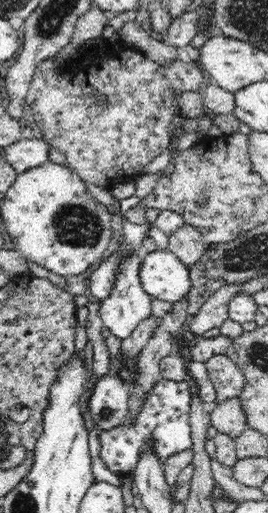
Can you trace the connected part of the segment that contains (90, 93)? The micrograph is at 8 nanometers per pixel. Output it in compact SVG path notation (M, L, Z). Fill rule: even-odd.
M100 37L103 44L98 48L92 48L91 50L86 50L83 54L78 54L78 50L81 49L82 45L76 49L74 55L70 55L67 59L58 60L56 56L50 56L46 58L43 62L38 64L36 71L33 75L33 82L30 85L30 91L28 91L25 101L27 105L30 106L30 111L32 111L32 117L38 130L42 132L43 140L51 148L58 148L58 151L62 152L66 157L66 163L68 168L72 169L84 182L85 184L96 185L96 187L110 188L116 184L125 184L128 181L135 180L137 177L141 177L146 173L146 166L148 166L152 160L157 159L160 153L164 153L170 147L173 134L171 133L172 122L174 117L181 115L181 108L179 107L180 99L185 95L185 93L202 93L205 89L204 76L199 70L197 65L186 63L180 58L175 56L165 64L156 62L153 59L148 58L146 54L143 54L140 50L136 50L134 47L128 47L124 42L116 40L111 44L104 43L102 37ZM98 97L102 97L104 101L104 107L100 106L98 102Z

